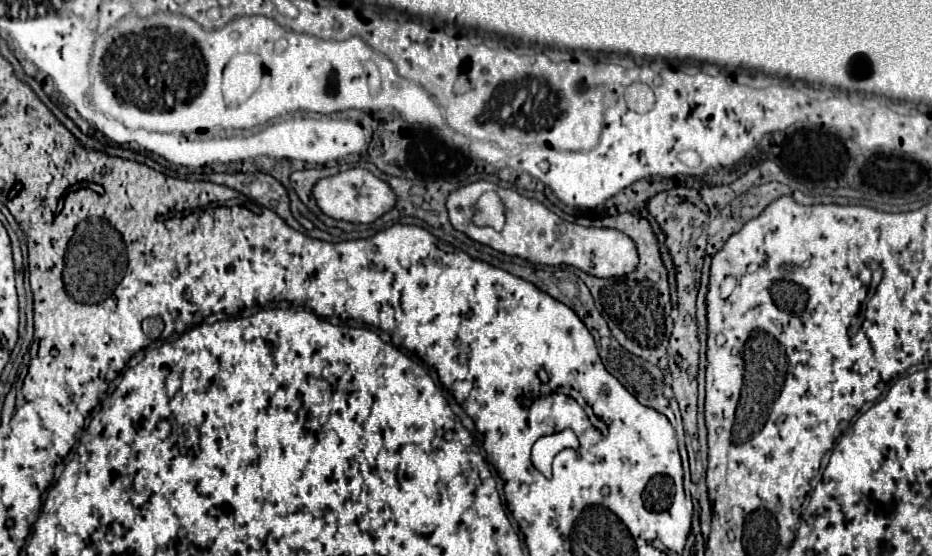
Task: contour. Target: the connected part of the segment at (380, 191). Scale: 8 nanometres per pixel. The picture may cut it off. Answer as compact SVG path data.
M350 168L346 172L338 172L334 176L322 178L314 186L314 198L320 206L320 210L324 214L328 214L330 218L346 220L346 222L362 222L362 224L370 224L370 222L378 220L390 208L394 208L394 204L398 200L394 190L384 180L380 180L370 170L364 170L364 168Z

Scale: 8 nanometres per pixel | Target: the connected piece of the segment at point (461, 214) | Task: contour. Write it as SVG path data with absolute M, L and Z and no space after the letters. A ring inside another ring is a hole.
M476 182L452 192L448 196L446 206L448 206L450 222L454 224L456 230L462 230L472 240L488 244L494 250L510 254L510 256L520 256L530 262L552 264L552 266L568 264L596 278L624 276L624 274L634 272L634 268L638 266L638 250L634 248L634 240L630 240L630 236L626 236L624 232L614 230L614 228L584 228L584 226L566 222L560 216L556 216L552 210L548 210L542 202L524 198L514 190L500 188L492 182ZM490 190L498 192L502 204L506 206L506 224L500 232L490 226L476 226L472 222L474 204L484 192L490 192Z

